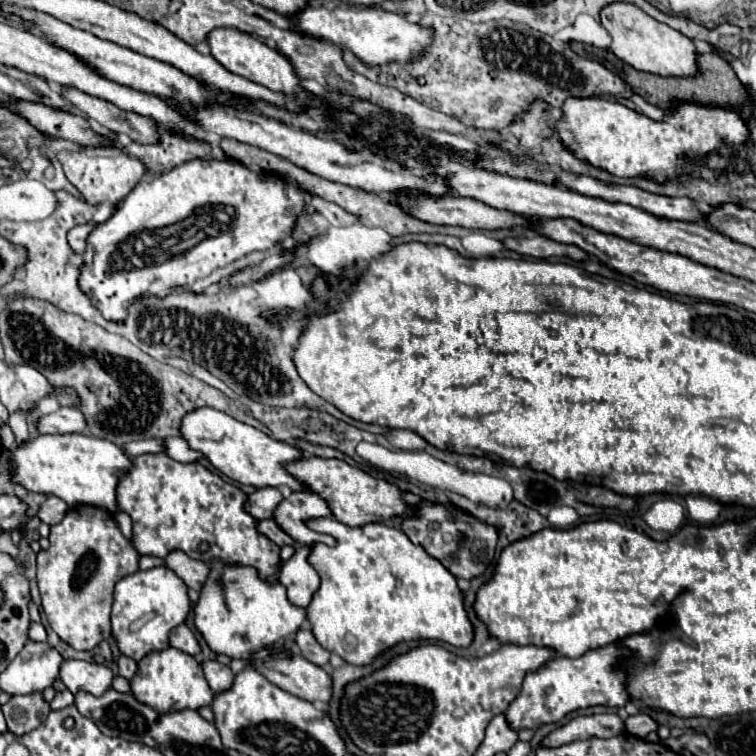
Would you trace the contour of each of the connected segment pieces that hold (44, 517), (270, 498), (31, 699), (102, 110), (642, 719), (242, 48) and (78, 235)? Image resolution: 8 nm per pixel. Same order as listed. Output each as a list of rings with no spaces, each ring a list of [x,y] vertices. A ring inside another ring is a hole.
[[[48,497],[38,509],[38,519],[52,527],[52,525],[58,525],[66,513],[68,513],[68,505],[60,501],[60,497]]]
[[[264,487],[264,489],[258,489],[252,495],[248,495],[248,501],[246,501],[244,509],[256,519],[274,519],[276,505],[280,505],[282,499],[284,497],[278,489]]]
[[[16,695],[6,705],[2,705],[2,713],[6,717],[8,731],[20,737],[40,727],[48,717],[50,707],[42,695]]]
[[[62,87],[62,97],[66,101],[70,101],[80,115],[98,121],[100,125],[108,127],[110,131],[114,131],[118,135],[124,133],[130,139],[134,139],[136,143],[158,141],[158,127],[148,117],[140,117],[136,113],[126,113],[126,111],[118,109],[116,105],[112,105],[110,101],[92,97],[88,93],[80,93],[78,89],[72,89],[72,87]]]
[[[638,713],[634,717],[626,717],[626,731],[630,735],[636,735],[640,739],[644,739],[648,733],[652,731],[658,731],[658,721],[654,721],[650,715],[646,713]]]
[[[212,29],[212,33],[208,33],[208,37],[206,37],[206,43],[210,47],[212,57],[220,65],[224,65],[228,71],[232,71],[240,77],[246,77],[250,81],[256,81],[272,91],[294,93],[298,97],[310,95],[298,85],[298,77],[294,75],[294,69],[288,63],[288,59],[284,55],[280,55],[276,49],[270,49],[268,45],[260,43],[258,39],[252,39],[248,33],[240,33],[238,29]]]
[[[86,223],[86,225],[76,225],[74,229],[68,231],[68,245],[76,255],[84,253],[84,245],[86,245],[86,237],[88,233],[94,229],[94,223]]]

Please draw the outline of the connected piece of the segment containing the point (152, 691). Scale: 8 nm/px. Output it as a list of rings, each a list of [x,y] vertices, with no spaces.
[[[168,647],[160,653],[146,655],[138,663],[138,673],[130,681],[130,687],[132,687],[132,695],[140,703],[144,703],[156,711],[162,711],[162,713],[184,711],[184,709],[198,711],[200,707],[210,705],[212,697],[214,697],[214,693],[204,677],[202,665],[194,657],[190,657],[188,653],[178,651],[174,647]]]

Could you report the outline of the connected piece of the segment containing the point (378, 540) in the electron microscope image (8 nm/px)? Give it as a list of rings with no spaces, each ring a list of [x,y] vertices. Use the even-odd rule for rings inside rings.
[[[334,517],[312,519],[308,521],[308,527],[320,533],[328,533],[338,541],[336,547],[316,543],[310,555],[310,563],[320,573],[322,583],[306,607],[306,613],[308,621],[312,623],[314,637],[324,649],[340,655],[350,665],[370,665],[378,655],[402,641],[434,639],[454,647],[468,647],[474,641],[474,627],[468,619],[464,595],[456,583],[456,577],[444,569],[440,561],[428,557],[420,545],[408,541],[404,531],[386,523],[348,527],[340,521],[334,521]]]

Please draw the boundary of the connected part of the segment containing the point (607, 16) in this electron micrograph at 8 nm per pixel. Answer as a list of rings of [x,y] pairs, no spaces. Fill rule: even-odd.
[[[612,3],[600,11],[604,29],[612,37],[610,49],[618,59],[632,65],[638,71],[664,75],[664,77],[690,77],[698,73],[696,47],[680,31],[648,17],[640,7],[632,3]]]

